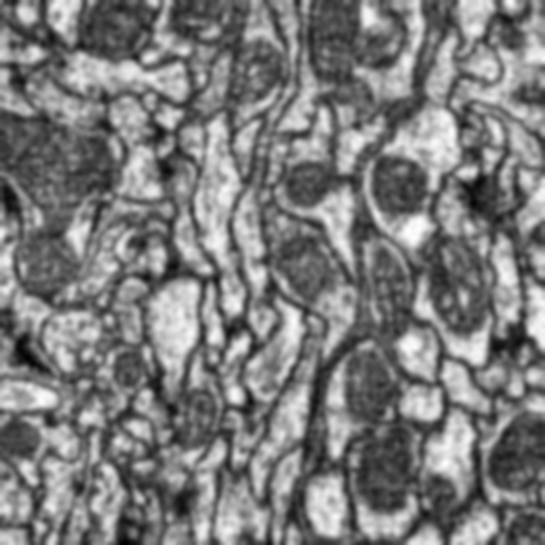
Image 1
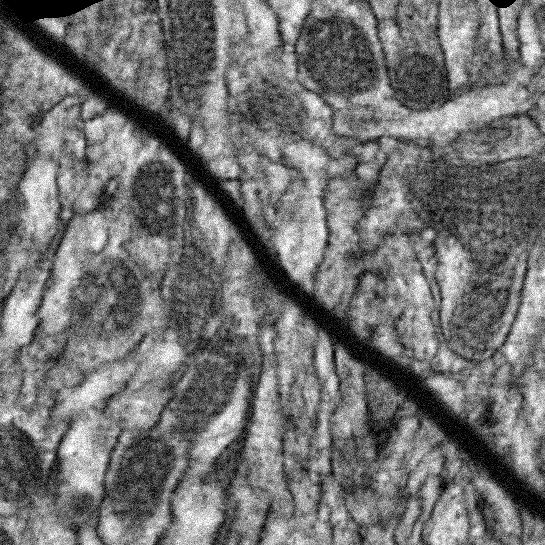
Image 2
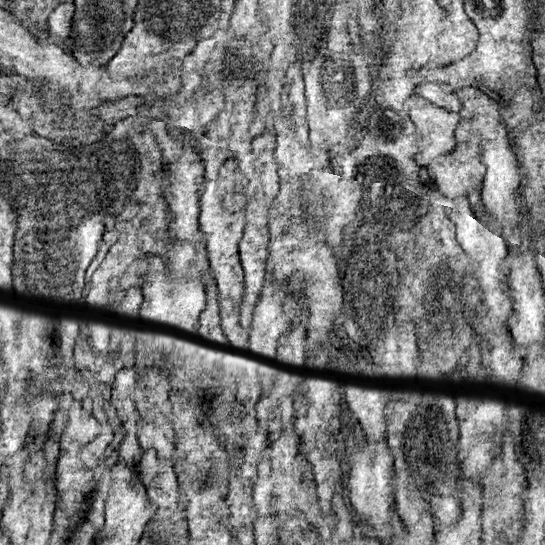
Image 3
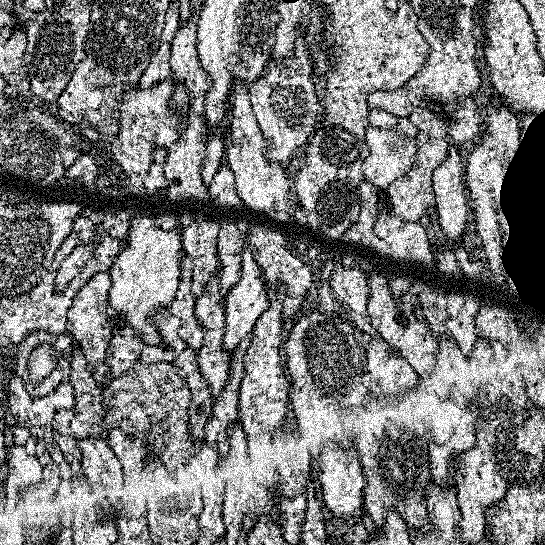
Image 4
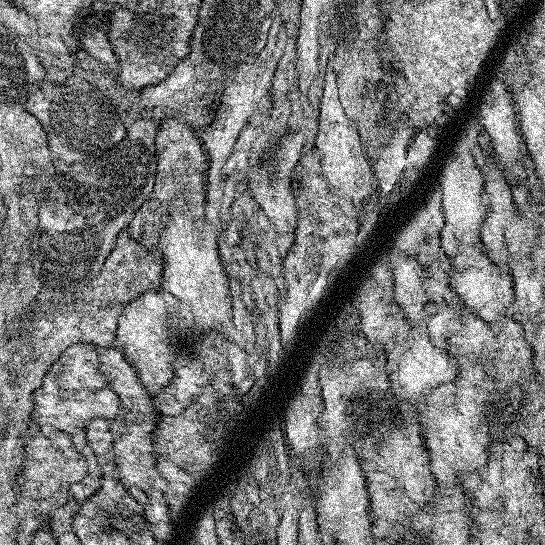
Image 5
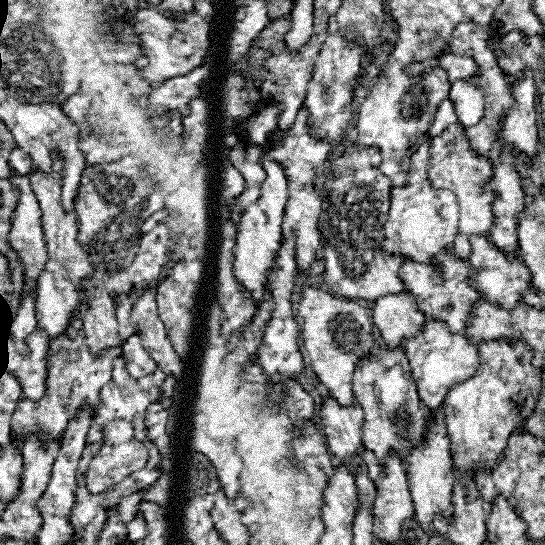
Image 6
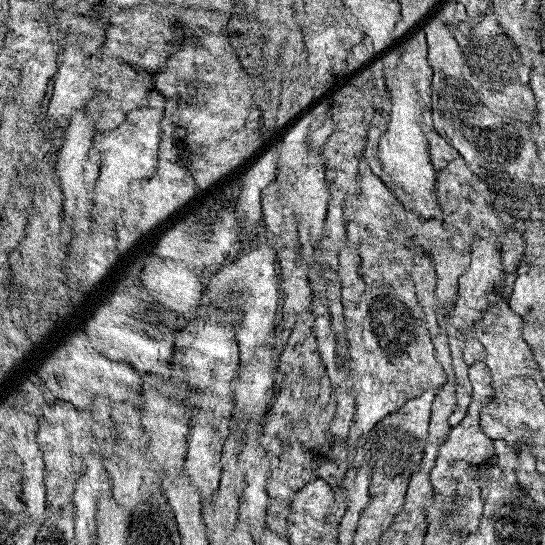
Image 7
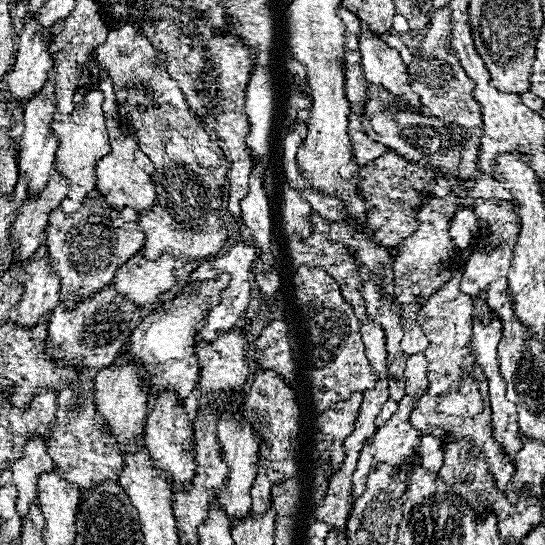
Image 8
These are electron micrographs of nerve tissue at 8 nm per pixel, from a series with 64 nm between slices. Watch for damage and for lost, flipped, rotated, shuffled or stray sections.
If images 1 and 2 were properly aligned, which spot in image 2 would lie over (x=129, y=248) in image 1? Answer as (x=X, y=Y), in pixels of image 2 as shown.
(x=393, y=299)

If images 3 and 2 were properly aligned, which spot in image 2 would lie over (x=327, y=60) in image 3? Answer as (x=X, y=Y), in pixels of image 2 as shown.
(x=168, y=101)

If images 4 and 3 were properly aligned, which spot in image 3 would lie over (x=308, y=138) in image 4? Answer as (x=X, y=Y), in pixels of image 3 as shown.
(x=352, y=112)

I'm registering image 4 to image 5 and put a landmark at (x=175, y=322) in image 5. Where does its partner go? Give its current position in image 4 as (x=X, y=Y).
(x=116, y=296)

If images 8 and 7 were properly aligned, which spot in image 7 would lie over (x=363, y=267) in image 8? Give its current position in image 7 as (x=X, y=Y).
(x=437, y=271)

